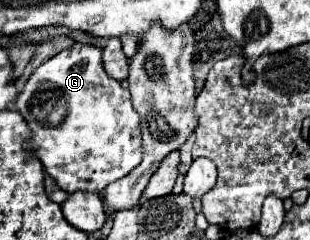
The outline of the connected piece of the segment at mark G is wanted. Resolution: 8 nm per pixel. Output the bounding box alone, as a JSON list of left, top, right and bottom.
[16,43,142,193]

